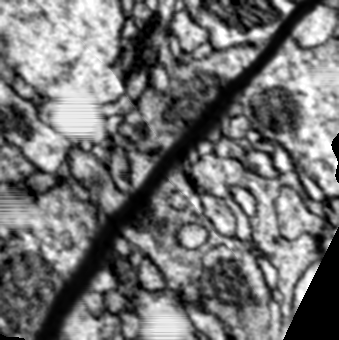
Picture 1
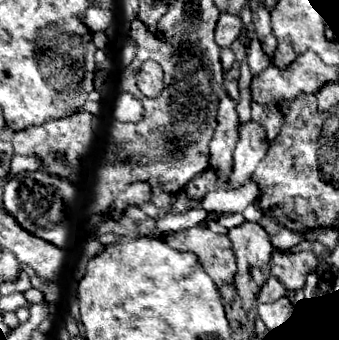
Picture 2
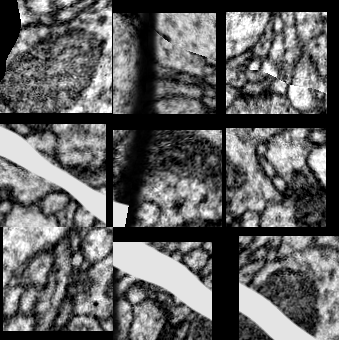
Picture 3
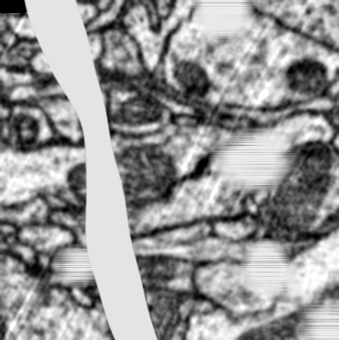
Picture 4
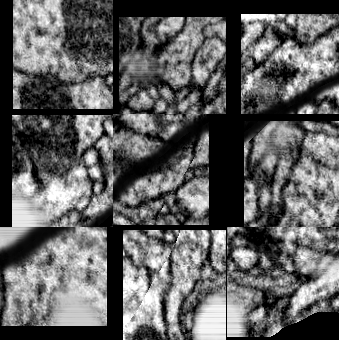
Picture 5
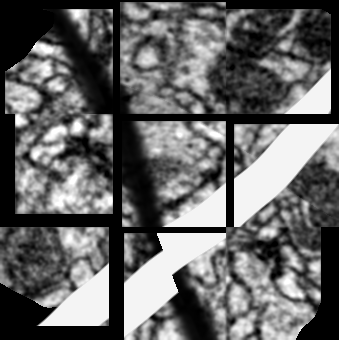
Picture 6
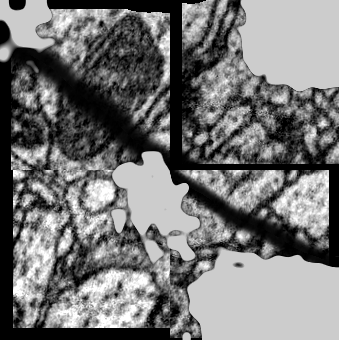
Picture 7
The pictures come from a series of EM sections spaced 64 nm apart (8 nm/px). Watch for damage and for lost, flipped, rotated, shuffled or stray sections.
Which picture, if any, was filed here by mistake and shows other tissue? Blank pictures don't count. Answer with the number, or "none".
4

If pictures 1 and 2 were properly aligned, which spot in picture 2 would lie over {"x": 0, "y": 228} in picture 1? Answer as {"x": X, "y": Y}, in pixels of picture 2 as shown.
{"x": 333, "y": 216}

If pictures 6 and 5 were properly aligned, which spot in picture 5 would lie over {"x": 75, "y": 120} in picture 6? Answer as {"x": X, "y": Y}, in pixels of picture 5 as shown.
{"x": 244, "y": 253}

